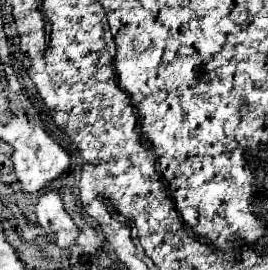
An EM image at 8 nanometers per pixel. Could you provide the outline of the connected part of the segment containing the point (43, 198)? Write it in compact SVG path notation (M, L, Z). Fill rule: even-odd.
M45 190L37 198L37 222L45 230L49 242L55 246L71 246L79 234L79 228L65 212L57 190Z

